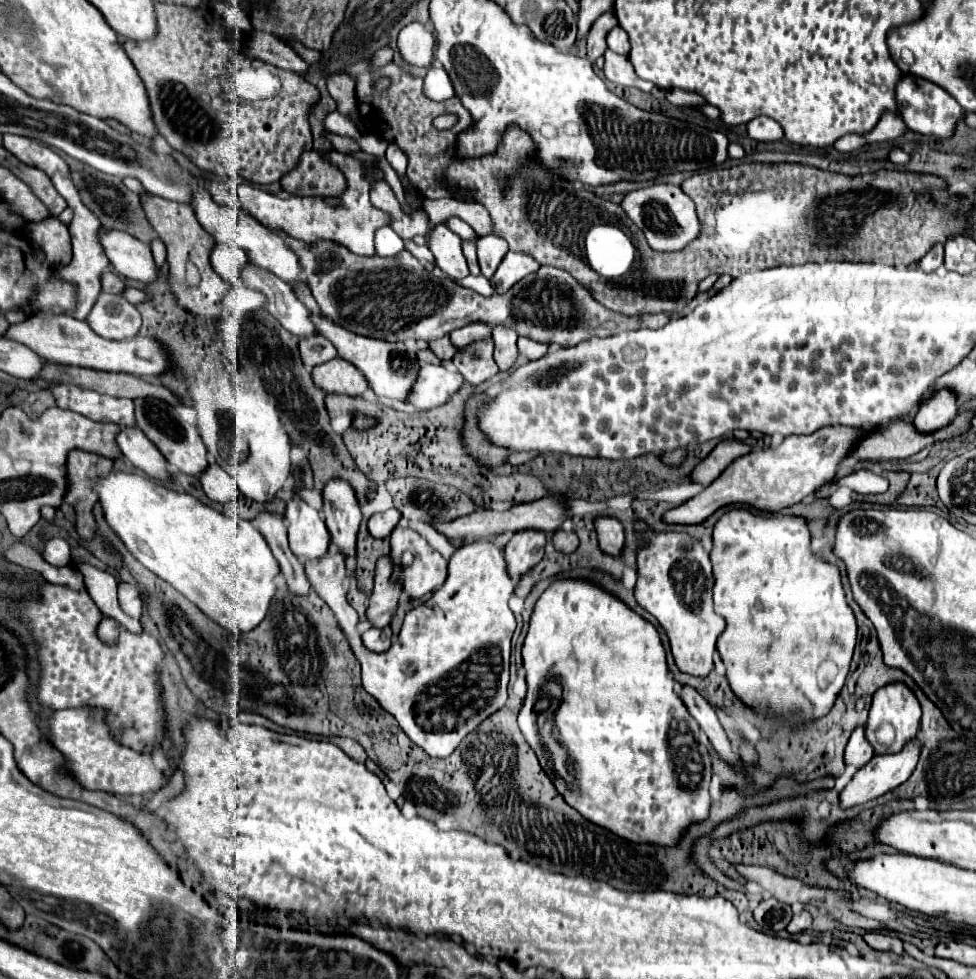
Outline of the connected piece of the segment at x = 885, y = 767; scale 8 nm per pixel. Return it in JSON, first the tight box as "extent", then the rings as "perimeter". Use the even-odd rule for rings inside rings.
{"extent":[840,739,920,809],"perimeter":[[[914,739],[900,753],[874,757],[868,765],[864,765],[862,769],[858,769],[856,775],[852,777],[852,781],[840,791],[840,807],[842,809],[850,809],[854,805],[864,805],[864,803],[876,799],[876,797],[880,797],[880,795],[896,789],[898,785],[902,785],[912,775],[916,763],[918,763],[918,755],[920,755],[920,739]]]}

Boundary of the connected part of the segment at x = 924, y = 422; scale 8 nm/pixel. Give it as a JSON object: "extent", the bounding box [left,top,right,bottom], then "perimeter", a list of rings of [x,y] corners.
{"extent":[914,389,958,433],"perimeter":[[[940,389],[920,405],[914,417],[914,425],[916,429],[920,429],[920,433],[932,433],[948,425],[956,417],[956,413],[958,413],[958,395],[952,393],[950,389]]]}

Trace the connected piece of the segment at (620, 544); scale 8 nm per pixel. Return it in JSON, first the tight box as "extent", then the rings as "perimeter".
{"extent":[594,517,626,557],"perimeter":[[[596,517],[594,527],[596,527],[596,533],[598,533],[600,549],[606,555],[620,557],[622,551],[624,551],[624,543],[626,543],[624,525],[616,517]]]}

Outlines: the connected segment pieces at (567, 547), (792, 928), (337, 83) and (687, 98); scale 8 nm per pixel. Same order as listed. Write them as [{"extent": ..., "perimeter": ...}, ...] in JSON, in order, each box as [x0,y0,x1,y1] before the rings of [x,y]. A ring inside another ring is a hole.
[{"extent":[552,529,578,553],"perimeter":[[[558,529],[552,537],[552,543],[558,551],[562,553],[574,553],[576,547],[578,547],[578,537],[574,531],[564,531],[564,529]]]},{"extent":[786,911,812,935],"perimeter":[[[800,911],[800,913],[794,913],[794,917],[792,917],[792,921],[788,923],[786,929],[788,929],[788,933],[796,935],[796,933],[810,929],[810,925],[812,925],[812,915],[808,911]]]},{"extent":[328,75,354,117],"perimeter":[[[334,75],[328,79],[328,91],[336,99],[338,111],[346,117],[354,111],[354,77],[352,75]]]},{"extent":[666,89,706,107],"perimeter":[[[682,89],[668,91],[666,97],[668,97],[668,101],[670,101],[672,105],[676,105],[676,107],[698,107],[698,105],[706,103],[700,95],[696,95],[696,93],[686,93],[686,91],[682,91]]]}]

